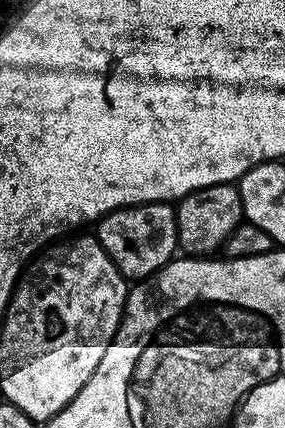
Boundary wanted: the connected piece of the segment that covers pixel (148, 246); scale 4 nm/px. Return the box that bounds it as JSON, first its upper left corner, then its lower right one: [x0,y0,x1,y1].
[97,201,179,279]

